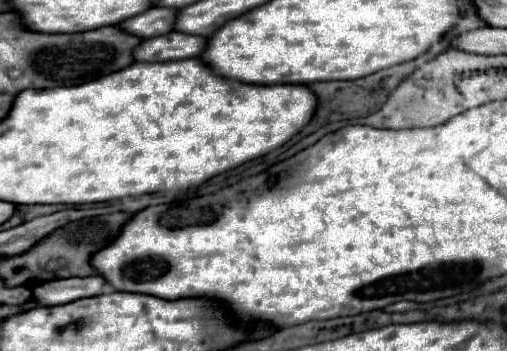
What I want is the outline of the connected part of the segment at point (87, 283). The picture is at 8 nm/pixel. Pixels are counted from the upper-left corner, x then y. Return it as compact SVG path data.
M85 276L85 278L65 278L65 280L49 280L33 288L33 300L41 306L57 306L67 304L79 298L97 296L105 290L105 280L101 276Z

